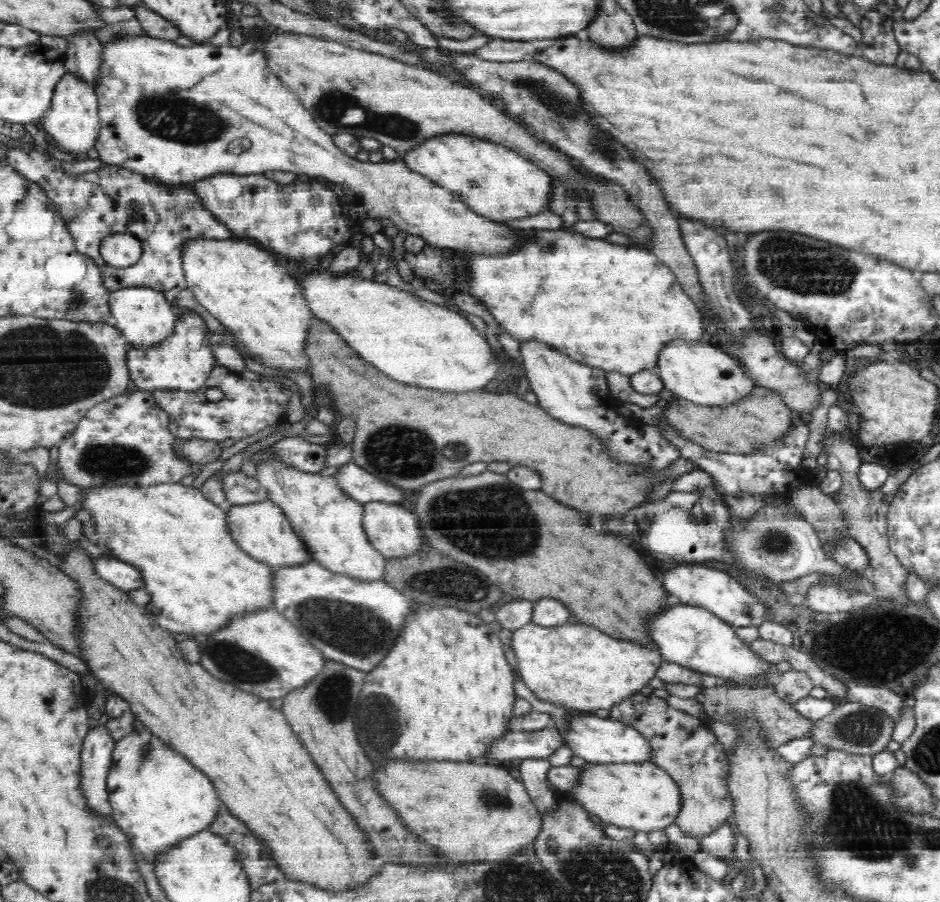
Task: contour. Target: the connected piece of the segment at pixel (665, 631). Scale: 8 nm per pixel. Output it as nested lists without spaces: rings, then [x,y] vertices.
[[[672,602],[664,614],[656,614],[650,620],[651,642],[662,653],[663,660],[676,663],[702,674],[726,678],[736,685],[759,689],[759,678],[774,672],[774,663],[760,658],[751,647],[736,635],[736,627],[730,626],[718,616],[696,605]]]

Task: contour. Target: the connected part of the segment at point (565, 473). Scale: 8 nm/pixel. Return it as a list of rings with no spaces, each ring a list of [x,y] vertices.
[[[312,317],[312,326],[308,328],[308,346],[306,346],[306,354],[308,354],[308,360],[310,360],[310,366],[308,366],[308,374],[312,376],[312,382],[316,388],[318,386],[326,386],[327,392],[329,392],[332,398],[332,404],[334,412],[340,412],[342,418],[351,418],[355,422],[354,436],[351,442],[351,447],[353,448],[353,458],[352,462],[356,463],[358,466],[363,467],[370,474],[376,475],[376,478],[383,479],[384,482],[392,484],[394,487],[399,487],[404,491],[420,490],[425,485],[430,484],[434,481],[439,481],[442,479],[450,478],[459,474],[459,472],[472,464],[473,462],[487,462],[491,463],[494,461],[498,462],[508,462],[513,466],[526,466],[530,470],[536,471],[543,480],[544,493],[570,508],[578,508],[582,512],[592,512],[592,514],[599,514],[599,516],[604,516],[604,514],[624,514],[628,510],[638,507],[647,500],[647,494],[651,492],[655,486],[659,485],[659,482],[668,482],[668,478],[678,478],[681,474],[686,474],[691,470],[697,468],[694,461],[690,461],[687,458],[680,457],[671,466],[666,467],[665,470],[660,470],[654,473],[653,478],[649,477],[649,469],[642,466],[634,466],[632,463],[622,463],[614,457],[614,455],[607,454],[606,442],[607,439],[599,438],[596,434],[591,434],[591,431],[584,426],[570,426],[566,422],[560,422],[552,418],[550,414],[547,413],[539,405],[532,405],[524,399],[520,399],[516,394],[492,394],[492,392],[445,392],[434,389],[425,389],[417,386],[408,386],[406,383],[398,382],[397,380],[392,380],[388,378],[386,374],[382,374],[381,370],[374,368],[370,362],[358,358],[358,354],[330,328],[326,326],[324,322],[320,322],[317,318]]]

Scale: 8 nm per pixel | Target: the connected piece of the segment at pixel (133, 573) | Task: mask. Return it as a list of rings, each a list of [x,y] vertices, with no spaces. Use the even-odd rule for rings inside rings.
[[[106,555],[101,556],[100,560],[96,559],[95,571],[100,578],[118,586],[120,590],[138,590],[144,586],[139,567],[118,559],[110,559]]]

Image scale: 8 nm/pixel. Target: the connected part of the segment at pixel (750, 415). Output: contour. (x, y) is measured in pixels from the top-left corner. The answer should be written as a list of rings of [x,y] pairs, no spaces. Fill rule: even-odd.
[[[755,387],[750,396],[736,401],[735,404],[721,407],[697,405],[675,395],[663,410],[663,422],[666,422],[665,426],[677,430],[684,438],[706,450],[750,454],[778,444],[796,421],[792,410],[781,400],[780,393],[764,387]]]

